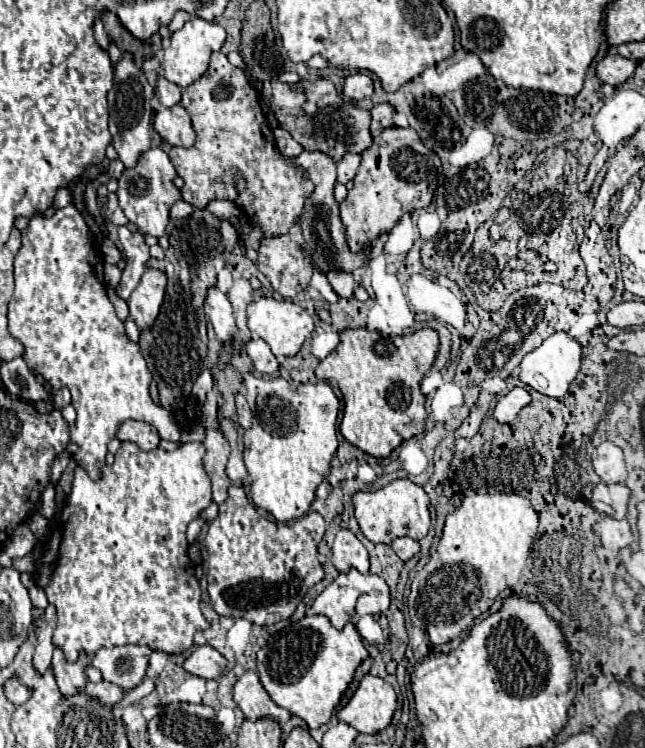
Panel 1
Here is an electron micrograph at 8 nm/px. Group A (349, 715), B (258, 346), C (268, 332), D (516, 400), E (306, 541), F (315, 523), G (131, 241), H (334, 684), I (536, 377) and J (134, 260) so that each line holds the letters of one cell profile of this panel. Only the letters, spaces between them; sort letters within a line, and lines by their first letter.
A
B
C
D
E F
G J
H
I

